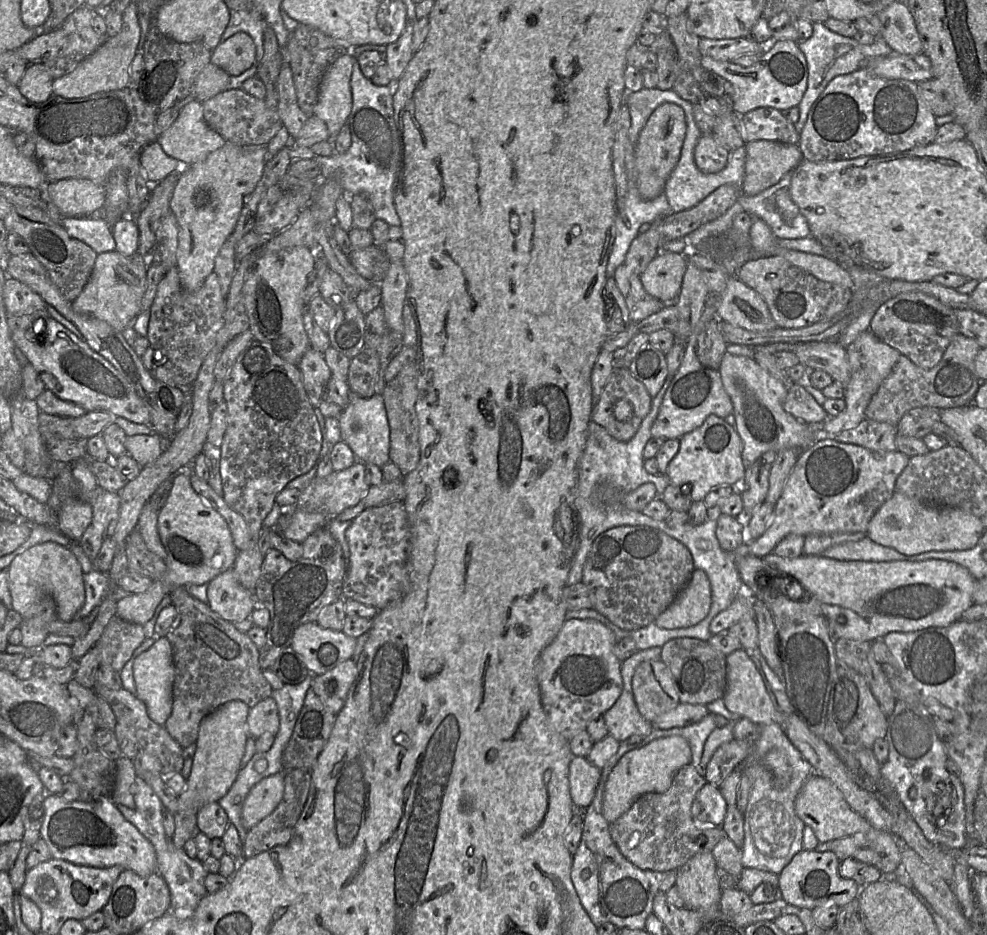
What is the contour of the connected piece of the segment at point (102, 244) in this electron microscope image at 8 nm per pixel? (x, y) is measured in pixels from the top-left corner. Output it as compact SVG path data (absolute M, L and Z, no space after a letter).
M63 217L61 225L71 237L83 241L97 254L116 250L111 223L104 217Z

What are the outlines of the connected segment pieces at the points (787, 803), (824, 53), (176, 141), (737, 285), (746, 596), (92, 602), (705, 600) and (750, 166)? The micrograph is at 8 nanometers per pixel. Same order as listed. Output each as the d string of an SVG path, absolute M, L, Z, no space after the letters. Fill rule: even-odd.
M778 723L762 724L762 733L753 743L749 758L763 758L771 749L779 749L788 759L792 769L791 780L784 789L773 785L772 772L761 763L743 766L742 772L751 774L753 785L744 812L744 844L742 864L747 868L757 868L779 875L792 858L803 848L803 832L806 824L795 811L795 799L807 779L815 774L811 763L792 743Z
M814 22L812 36L805 41L799 41L798 46L805 55L808 65L807 88L798 105L800 114L795 123L795 128L799 133L806 124L812 105L833 78L854 72L869 64L868 62L893 53L890 46L882 38L877 38L870 45L863 45L855 38L845 37L831 31L822 22Z
M198 100L182 107L177 119L157 141L167 155L180 161L181 167L199 162L227 142L207 124Z
M731 276L725 290L717 295L717 317L753 332L777 327L764 299L736 276Z
M744 587L735 597L731 605L720 612L710 623L709 630L712 635L728 632L729 628L743 617L754 618L755 595Z
M93 568L88 573L84 573L83 581L85 601L80 610L74 615L74 620L87 617L113 590L108 574L96 568Z
M695 568L687 585L654 623L665 629L694 626L708 615L711 603L708 576L703 570Z
M758 140L745 144L742 194L754 196L777 184L804 159L798 145Z

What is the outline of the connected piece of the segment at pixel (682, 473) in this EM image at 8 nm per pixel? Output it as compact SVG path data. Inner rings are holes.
M709 415L696 429L680 438L677 454L670 461L666 475L670 483L680 489L688 485L688 495L693 501L703 501L713 488L733 486L739 488L745 477L746 465L742 459L743 443L734 426L716 415Z

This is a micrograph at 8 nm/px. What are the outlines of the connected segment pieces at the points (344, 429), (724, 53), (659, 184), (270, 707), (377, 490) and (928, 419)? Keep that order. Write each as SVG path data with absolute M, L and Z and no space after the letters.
M376 393L373 397L365 399L354 394L349 395L349 400L350 403L337 418L341 431L341 441L351 448L357 461L364 464L374 464L381 468L390 462L390 428L383 395Z
M749 37L731 39L700 38L699 50L702 56L710 56L715 60L733 61L745 54L763 54L766 45Z
M675 103L659 105L649 117L635 150L637 189L643 200L653 200L664 192L666 181L679 161L686 131L685 112Z
M270 696L249 709L247 724L249 737L257 739L264 733L276 735L279 730L279 713L275 700Z
M383 481L376 486L370 486L367 495L355 506L343 510L335 518L344 522L352 522L367 508L382 506L392 502L403 502L406 496L402 481Z
M932 407L915 408L900 420L896 435L923 439L936 422L940 421L940 410Z

